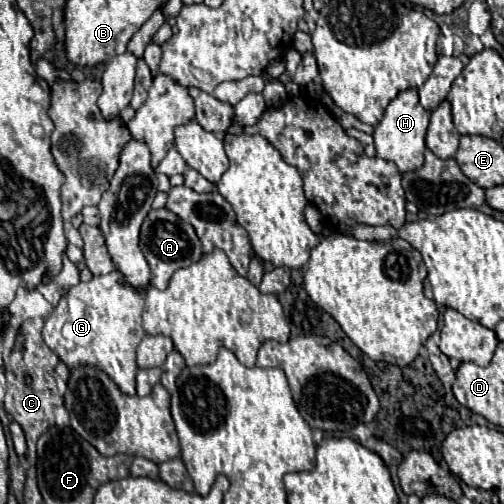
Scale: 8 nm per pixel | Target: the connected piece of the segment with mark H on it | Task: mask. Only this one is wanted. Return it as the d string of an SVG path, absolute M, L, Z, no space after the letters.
M416 89L400 91L400 95L396 95L392 103L388 103L382 121L374 127L376 157L394 161L402 173L418 169L424 163L424 149L426 149L424 137L428 129L428 119L430 119L430 113L420 105L418 91Z

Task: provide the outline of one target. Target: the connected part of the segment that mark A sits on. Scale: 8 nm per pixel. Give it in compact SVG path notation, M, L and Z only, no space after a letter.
M152 209L148 213L140 229L140 249L152 269L152 285L158 289L166 289L174 271L190 267L202 257L202 245L194 227L190 223L184 223L176 213L168 209Z

